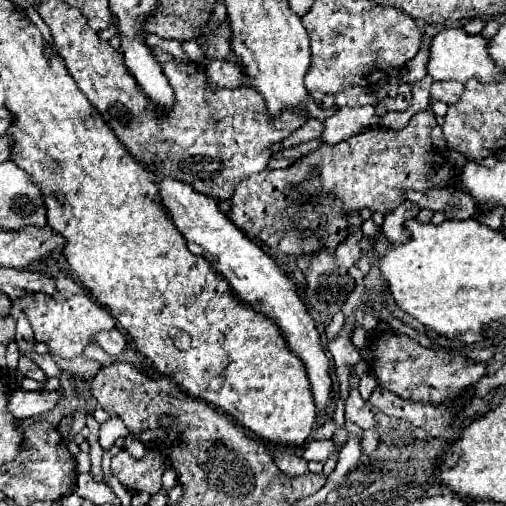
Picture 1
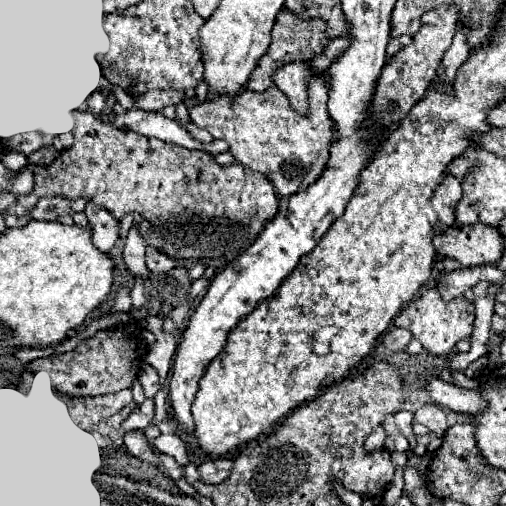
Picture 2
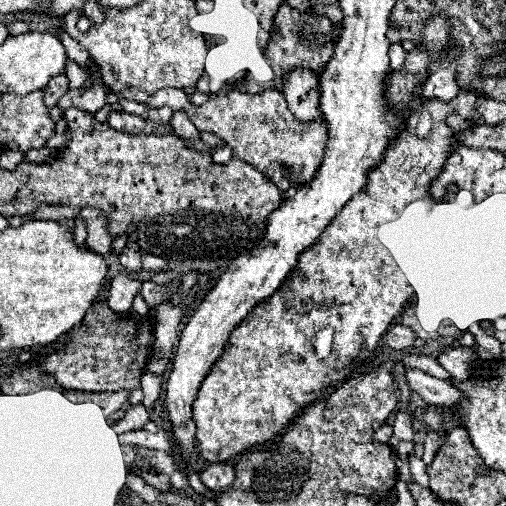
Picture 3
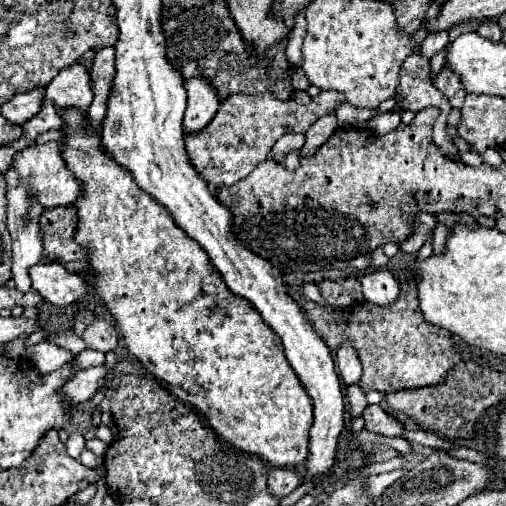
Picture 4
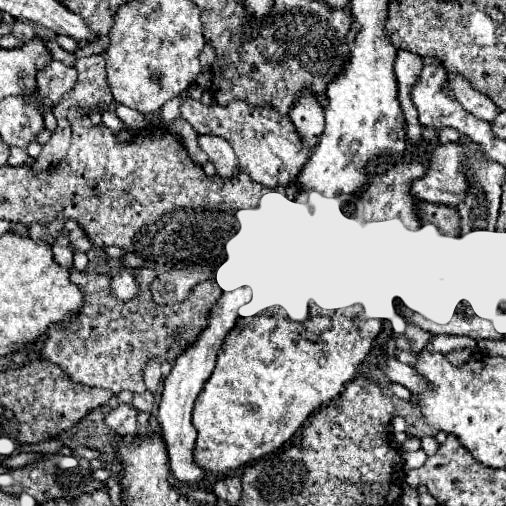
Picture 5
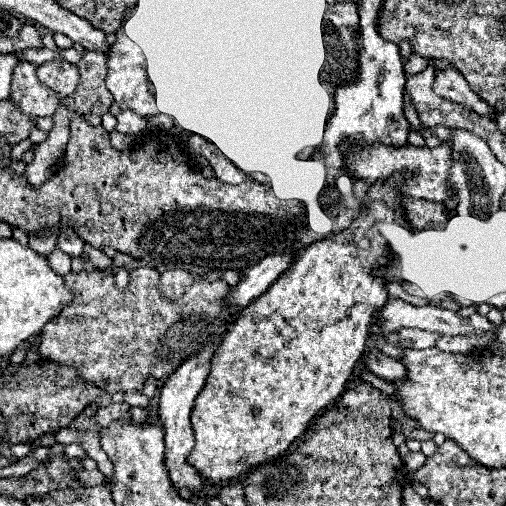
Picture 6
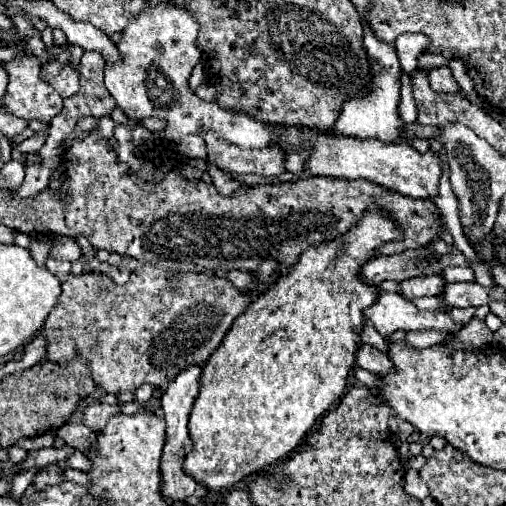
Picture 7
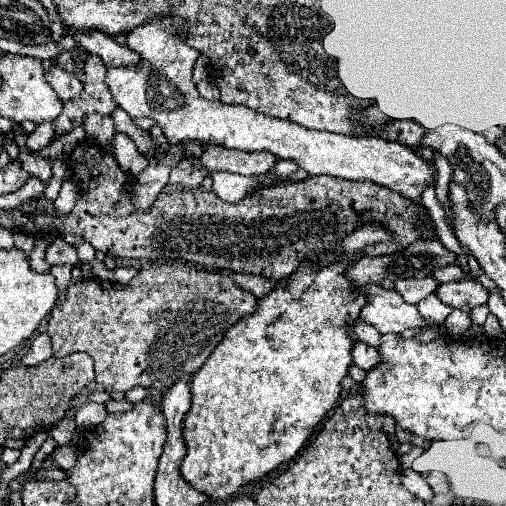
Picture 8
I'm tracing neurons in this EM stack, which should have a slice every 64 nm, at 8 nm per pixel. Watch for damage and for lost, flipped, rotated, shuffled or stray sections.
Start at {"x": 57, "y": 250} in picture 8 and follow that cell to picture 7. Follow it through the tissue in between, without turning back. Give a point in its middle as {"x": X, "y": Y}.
{"x": 65, "y": 248}

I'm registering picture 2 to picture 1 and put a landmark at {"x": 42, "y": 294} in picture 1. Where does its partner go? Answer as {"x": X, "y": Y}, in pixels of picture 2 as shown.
{"x": 463, "y": 294}

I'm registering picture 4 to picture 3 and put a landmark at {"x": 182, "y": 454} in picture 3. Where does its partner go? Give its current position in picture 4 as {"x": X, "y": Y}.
{"x": 323, "y": 454}

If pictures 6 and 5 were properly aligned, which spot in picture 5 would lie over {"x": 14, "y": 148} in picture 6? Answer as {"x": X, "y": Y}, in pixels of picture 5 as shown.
{"x": 14, "y": 148}

